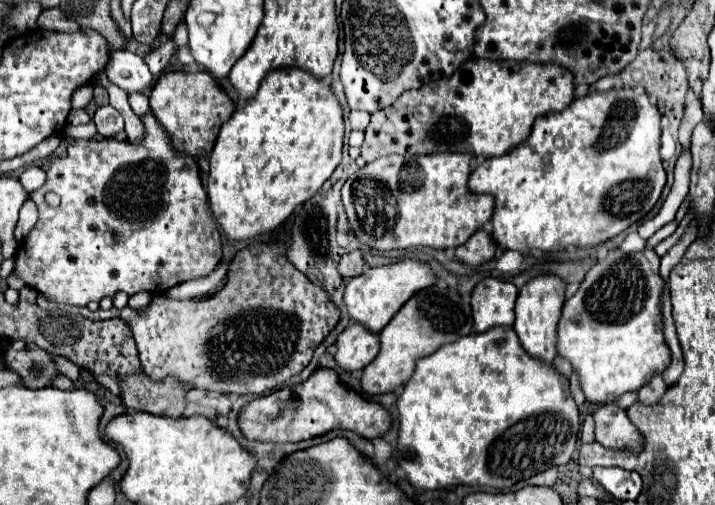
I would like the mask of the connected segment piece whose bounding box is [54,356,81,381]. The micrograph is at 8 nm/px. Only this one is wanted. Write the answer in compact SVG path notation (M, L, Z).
M56 356L54 361L58 371L60 371L66 377L68 377L72 381L78 381L80 379L81 369L79 369L79 367L74 363L61 356Z

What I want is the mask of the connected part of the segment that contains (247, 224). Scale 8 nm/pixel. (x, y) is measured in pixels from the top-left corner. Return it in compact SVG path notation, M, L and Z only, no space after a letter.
M282 68L282 70L276 70L276 72L268 72L268 76L264 76L264 82L260 82L260 88L258 88L256 96L252 96L252 100L246 100L246 106L238 108L230 116L230 120L222 124L216 146L214 146L214 152L210 156L210 178L208 178L206 190L208 190L210 208L212 208L212 214L218 222L218 226L224 230L224 234L230 240L254 240L260 234L276 230L284 220L288 220L288 216L294 212L294 208L298 204L304 204L308 198L312 198L322 188L322 184L332 176L332 172L336 170L336 166L342 160L342 144L344 144L342 108L338 104L338 98L334 96L332 88L326 82L314 78L310 72L304 72L300 68Z

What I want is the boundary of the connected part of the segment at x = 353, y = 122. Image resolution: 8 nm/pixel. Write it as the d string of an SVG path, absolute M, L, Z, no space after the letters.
M354 111L350 112L350 126L352 130L364 130L370 122L370 114L366 114L364 111Z

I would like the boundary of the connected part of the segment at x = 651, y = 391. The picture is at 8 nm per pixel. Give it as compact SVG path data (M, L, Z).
M660 376L648 380L636 394L638 394L638 402L640 404L656 404L656 400L660 400L660 396L666 392L666 384Z

